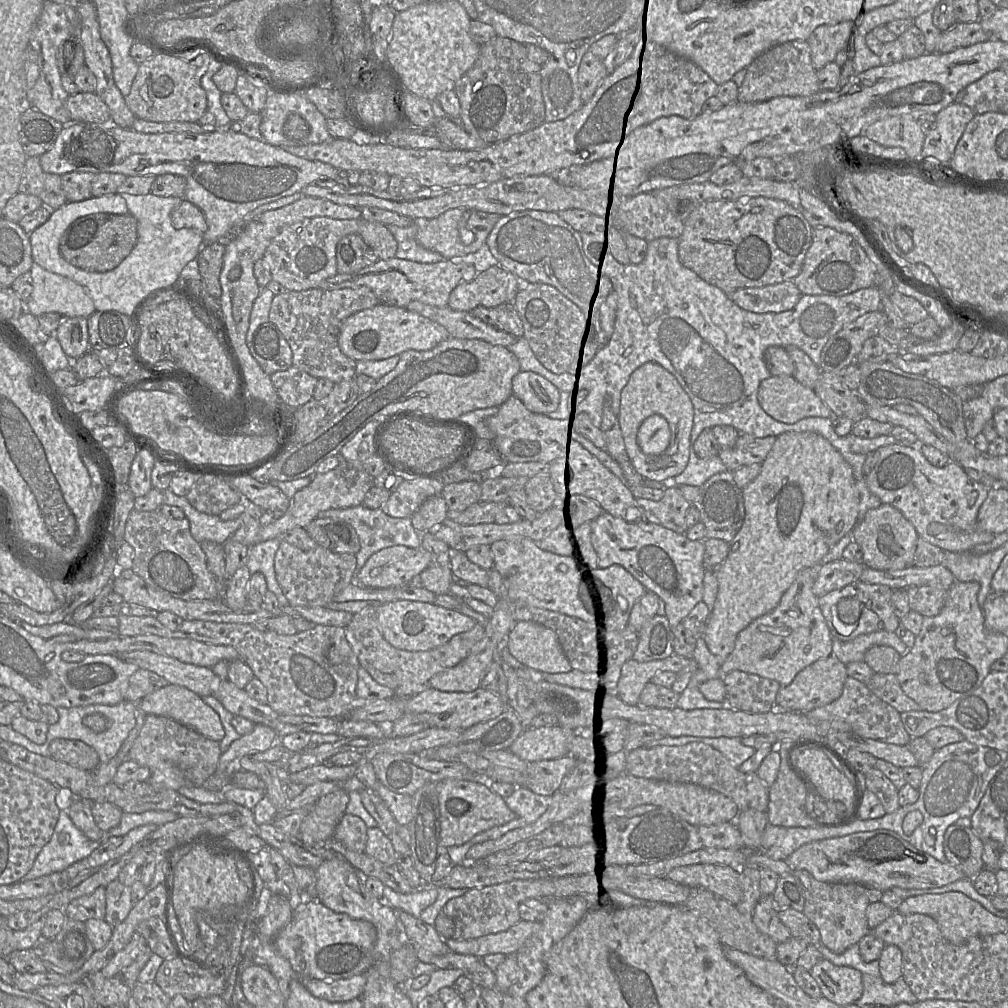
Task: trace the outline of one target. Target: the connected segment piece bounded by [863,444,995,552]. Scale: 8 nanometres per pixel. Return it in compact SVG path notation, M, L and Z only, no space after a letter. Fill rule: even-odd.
M893 444L867 454L863 473L868 488L882 503L899 510L914 526L919 538L943 551L968 552L973 546L988 543L995 537L977 527L978 509L991 487L971 477L954 461L936 467L925 458L919 445ZM931 523L943 524L944 531L936 536L930 535L927 527Z

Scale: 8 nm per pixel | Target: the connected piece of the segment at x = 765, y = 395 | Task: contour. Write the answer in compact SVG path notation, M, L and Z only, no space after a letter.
M771 375L763 380L758 390L758 401L768 415L786 424L807 417L834 417L815 390L802 385L794 376Z

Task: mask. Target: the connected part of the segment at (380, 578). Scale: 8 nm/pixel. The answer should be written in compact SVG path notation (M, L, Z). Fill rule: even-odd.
M397 545L374 553L356 575L356 581L369 588L392 588L416 580L431 562L424 548Z

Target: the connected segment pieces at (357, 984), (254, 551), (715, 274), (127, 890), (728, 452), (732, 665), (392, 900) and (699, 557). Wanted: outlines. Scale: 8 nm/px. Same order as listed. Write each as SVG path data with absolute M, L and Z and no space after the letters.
M366 973L339 980L319 980L297 974L301 984L316 998L329 1002L346 1002L360 998L366 984Z
M273 538L248 547L245 565L251 575L256 572L262 573L267 583L267 589L276 595L281 606L286 606L289 603L276 580L274 571L274 558L280 542L280 538Z
M754 197L708 201L684 221L678 255L683 266L726 294L794 280L812 245L813 227L788 203Z
M118 879L110 882L106 887L106 915L105 920L112 928L122 923L133 907L131 887L123 885Z
M740 434L735 445L722 448L718 457L728 471L754 463L762 464L773 448L776 438L775 436L758 438L750 434Z
M818 563L801 570L779 604L738 633L733 651L720 665L722 675L739 670L787 686L805 667L831 655L833 636L813 593L821 567L822 563Z
M427 884L423 889L415 889L408 894L396 892L385 886L383 900L396 911L402 910L416 918L420 918L422 912L437 900L438 893L438 886L429 886Z
M603 511L596 521L595 544L600 566L623 566L647 591L652 591L664 601L666 617L673 633L676 626L703 600L703 578L706 571L703 565L703 541L690 540L685 534L647 520L627 522Z

